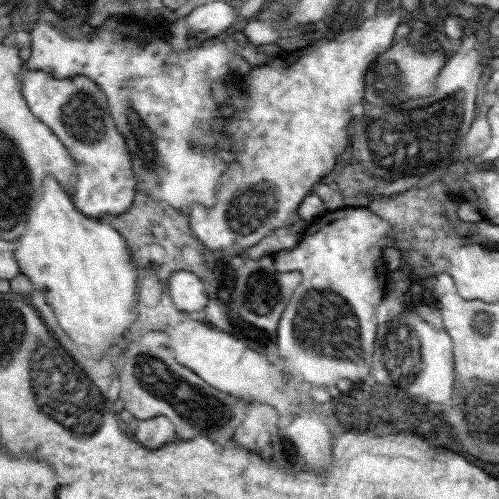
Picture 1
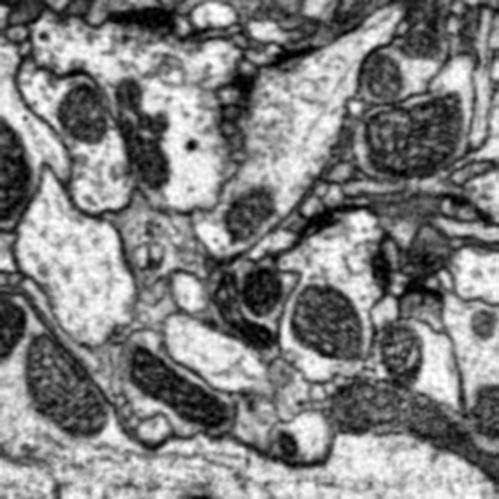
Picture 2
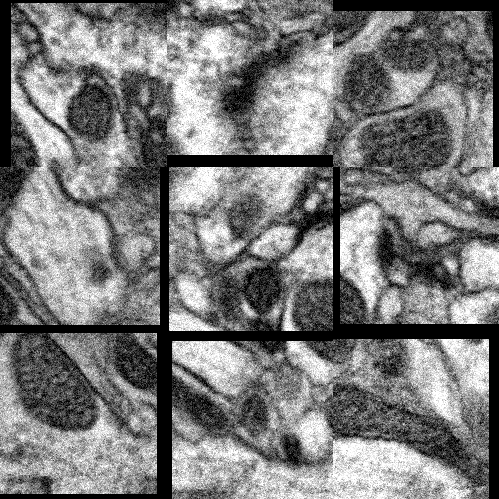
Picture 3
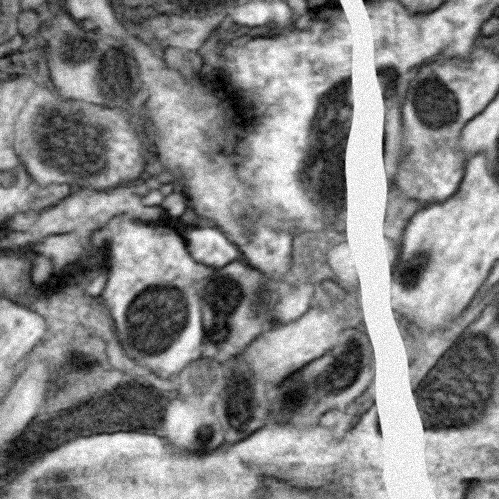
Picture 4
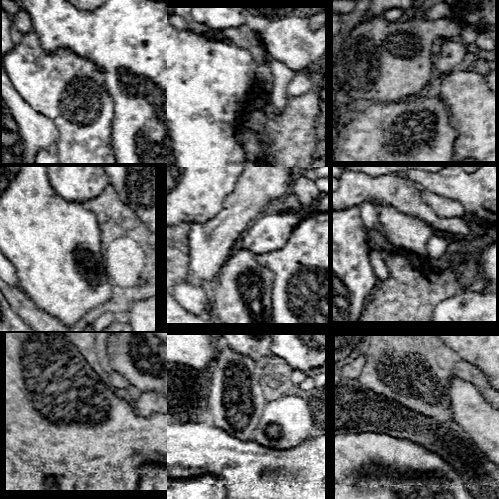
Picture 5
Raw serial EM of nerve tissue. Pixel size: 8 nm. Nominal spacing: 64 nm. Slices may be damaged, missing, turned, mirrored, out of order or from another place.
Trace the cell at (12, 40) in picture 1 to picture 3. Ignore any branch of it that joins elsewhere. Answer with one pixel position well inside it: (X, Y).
(29, 33)

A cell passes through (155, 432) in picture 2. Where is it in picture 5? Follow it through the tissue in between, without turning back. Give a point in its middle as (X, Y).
(147, 404)

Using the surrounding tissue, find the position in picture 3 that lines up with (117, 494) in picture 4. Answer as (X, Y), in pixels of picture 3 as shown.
(359, 498)

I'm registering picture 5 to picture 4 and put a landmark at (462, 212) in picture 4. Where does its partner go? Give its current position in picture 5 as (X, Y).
(50, 215)

